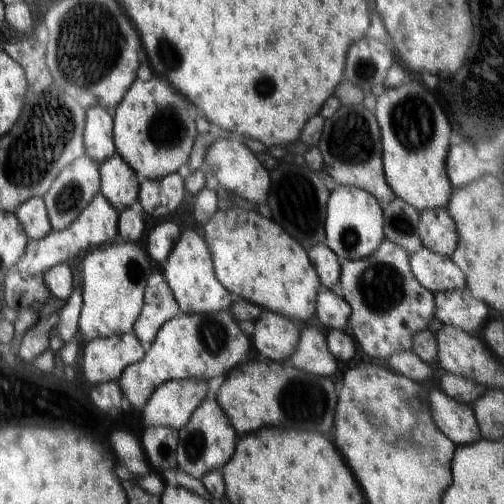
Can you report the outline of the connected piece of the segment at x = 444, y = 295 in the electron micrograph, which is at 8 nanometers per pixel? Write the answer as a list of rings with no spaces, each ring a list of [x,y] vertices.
[[[468,288],[452,292],[435,292],[434,317],[442,324],[459,328],[468,334],[481,330],[486,325],[488,306],[476,300]]]

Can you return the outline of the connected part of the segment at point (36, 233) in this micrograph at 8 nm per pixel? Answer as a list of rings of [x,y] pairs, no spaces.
[[[34,197],[28,199],[18,211],[16,216],[19,216],[19,220],[23,223],[23,227],[27,229],[28,238],[34,240],[44,239],[44,236],[48,236],[48,232],[51,232],[53,228],[50,228],[48,222],[48,214],[46,214],[46,201],[43,197]]]

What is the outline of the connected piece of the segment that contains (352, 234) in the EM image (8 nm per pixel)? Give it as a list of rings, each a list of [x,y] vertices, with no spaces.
[[[335,186],[328,198],[326,245],[340,260],[358,260],[370,256],[384,242],[384,216],[381,204],[366,190],[355,186]]]

